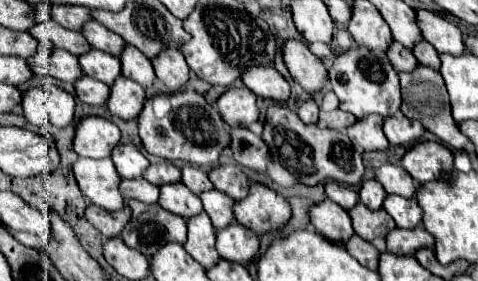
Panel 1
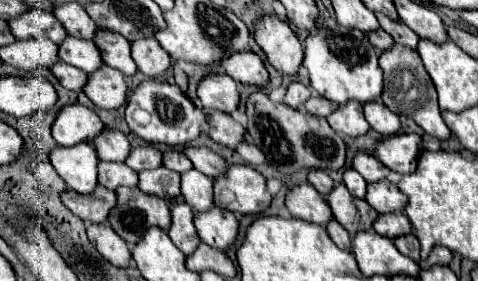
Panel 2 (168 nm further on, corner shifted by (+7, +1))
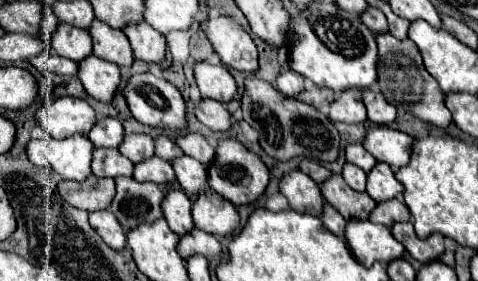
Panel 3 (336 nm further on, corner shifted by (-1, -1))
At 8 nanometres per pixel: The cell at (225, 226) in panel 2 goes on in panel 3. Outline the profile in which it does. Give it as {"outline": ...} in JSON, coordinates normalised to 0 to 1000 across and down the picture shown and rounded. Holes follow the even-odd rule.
{"outline":[[[427,683],[406,705],[402,790],[427,826],[439,826],[448,840],[473,840],[494,819],[502,776],[485,719],[469,712],[452,683]]]}

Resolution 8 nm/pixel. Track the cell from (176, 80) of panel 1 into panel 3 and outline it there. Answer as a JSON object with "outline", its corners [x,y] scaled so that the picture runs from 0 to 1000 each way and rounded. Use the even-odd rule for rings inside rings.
{"outline":[[[285,78],[285,85],[264,85],[255,114],[268,128],[280,206],[297,221],[335,221],[347,185],[347,135],[335,128],[314,85]]]}

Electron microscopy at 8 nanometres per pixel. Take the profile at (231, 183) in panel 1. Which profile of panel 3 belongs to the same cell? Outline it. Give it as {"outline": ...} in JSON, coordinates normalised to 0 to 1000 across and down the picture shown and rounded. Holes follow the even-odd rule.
{"outline":[[[393,470],[393,477],[381,477],[381,484],[368,484],[368,512],[381,527],[385,548],[418,569],[431,591],[448,569],[448,548],[452,548],[448,527],[414,470]]]}

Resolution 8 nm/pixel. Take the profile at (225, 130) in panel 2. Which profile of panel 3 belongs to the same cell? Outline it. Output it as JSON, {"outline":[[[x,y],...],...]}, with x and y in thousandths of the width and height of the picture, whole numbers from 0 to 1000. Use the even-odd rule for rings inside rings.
{"outline":[[[423,349],[418,370],[406,384],[406,406],[427,448],[435,448],[448,470],[473,470],[481,456],[477,391],[469,384],[469,370],[460,370],[452,356]]]}

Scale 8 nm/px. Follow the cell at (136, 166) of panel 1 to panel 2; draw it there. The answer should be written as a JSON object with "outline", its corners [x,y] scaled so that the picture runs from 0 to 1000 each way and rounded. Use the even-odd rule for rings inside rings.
{"outline":[[[218,463],[197,498],[197,520],[201,520],[205,562],[218,577],[259,577],[276,534],[268,491],[247,463]]]}

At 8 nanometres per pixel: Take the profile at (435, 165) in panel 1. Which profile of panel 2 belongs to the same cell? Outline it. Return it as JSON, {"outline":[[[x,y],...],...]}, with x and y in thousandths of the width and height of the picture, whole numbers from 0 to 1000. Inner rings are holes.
{"outline":[[[874,477],[816,484],[787,527],[795,577],[833,619],[862,619],[874,591],[879,541],[887,541],[887,520]]]}

